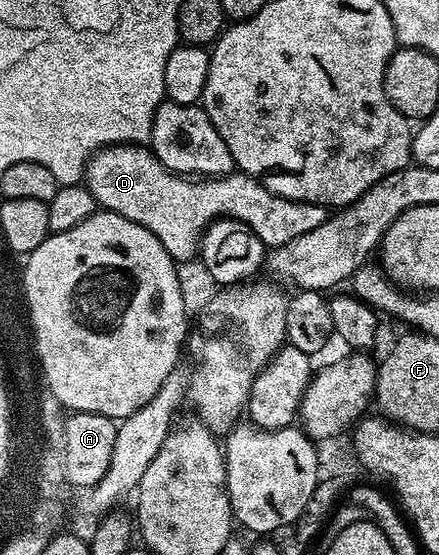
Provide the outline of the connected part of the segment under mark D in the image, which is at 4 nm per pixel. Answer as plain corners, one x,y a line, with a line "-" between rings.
145,144
98,150
85,165
83,185
95,196
100,209
127,216
127,220
150,230
178,264
198,257
205,230
219,218
234,218
247,224
267,248
272,248
319,228
331,216
328,206
280,198
263,188
261,182
240,172
204,180
175,174

